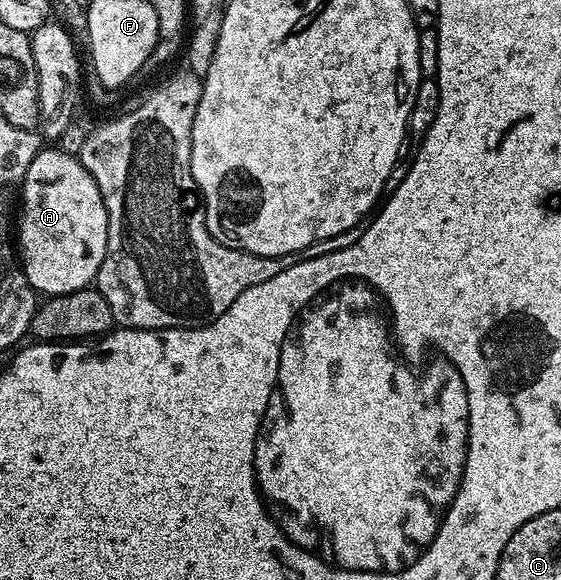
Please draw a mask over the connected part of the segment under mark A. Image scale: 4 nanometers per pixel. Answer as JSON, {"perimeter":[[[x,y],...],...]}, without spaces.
{"perimeter":[[[54,148],[54,150],[39,149],[38,155],[32,160],[32,164],[28,164],[28,172],[22,179],[20,187],[20,206],[22,202],[22,223],[16,226],[16,246],[20,251],[20,270],[26,275],[26,282],[31,288],[42,296],[53,296],[55,294],[67,294],[68,292],[76,292],[77,290],[87,289],[97,279],[98,269],[106,255],[108,248],[108,212],[106,205],[102,199],[100,188],[96,184],[96,180],[89,172],[82,167],[81,161],[73,154],[65,154],[62,149]]]}

